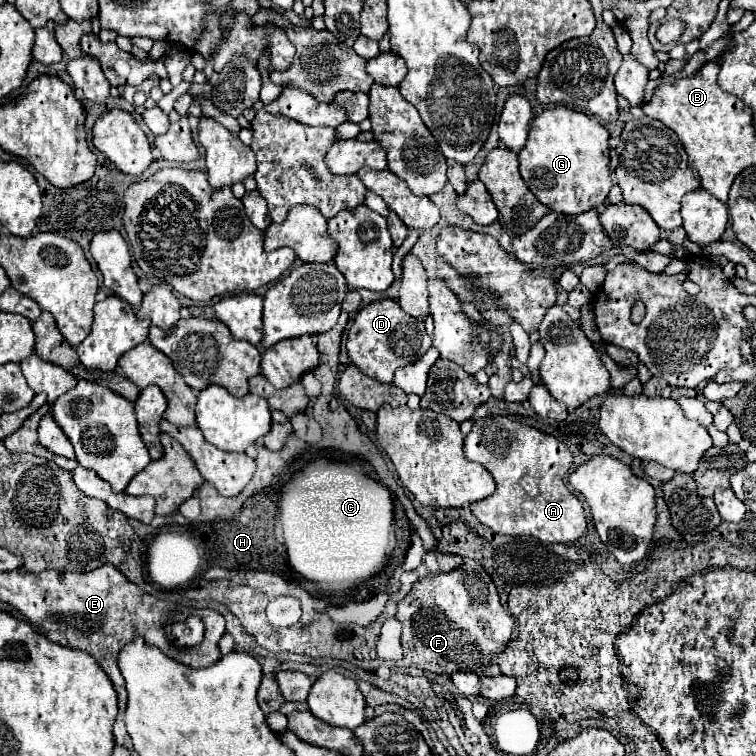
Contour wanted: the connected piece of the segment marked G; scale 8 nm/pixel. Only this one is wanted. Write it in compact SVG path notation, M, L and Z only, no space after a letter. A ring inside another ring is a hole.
M565 106L547 108L531 120L529 136L519 156L519 172L527 188L549 210L561 214L581 214L605 204L613 186L609 170L609 132L587 114Z

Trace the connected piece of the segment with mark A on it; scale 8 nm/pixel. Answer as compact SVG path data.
M487 416L473 422L471 432L465 436L463 452L467 460L483 464L497 484L497 490L487 500L469 506L477 520L493 532L533 536L544 544L566 544L587 532L583 504L567 484L573 456L557 438L507 416Z

